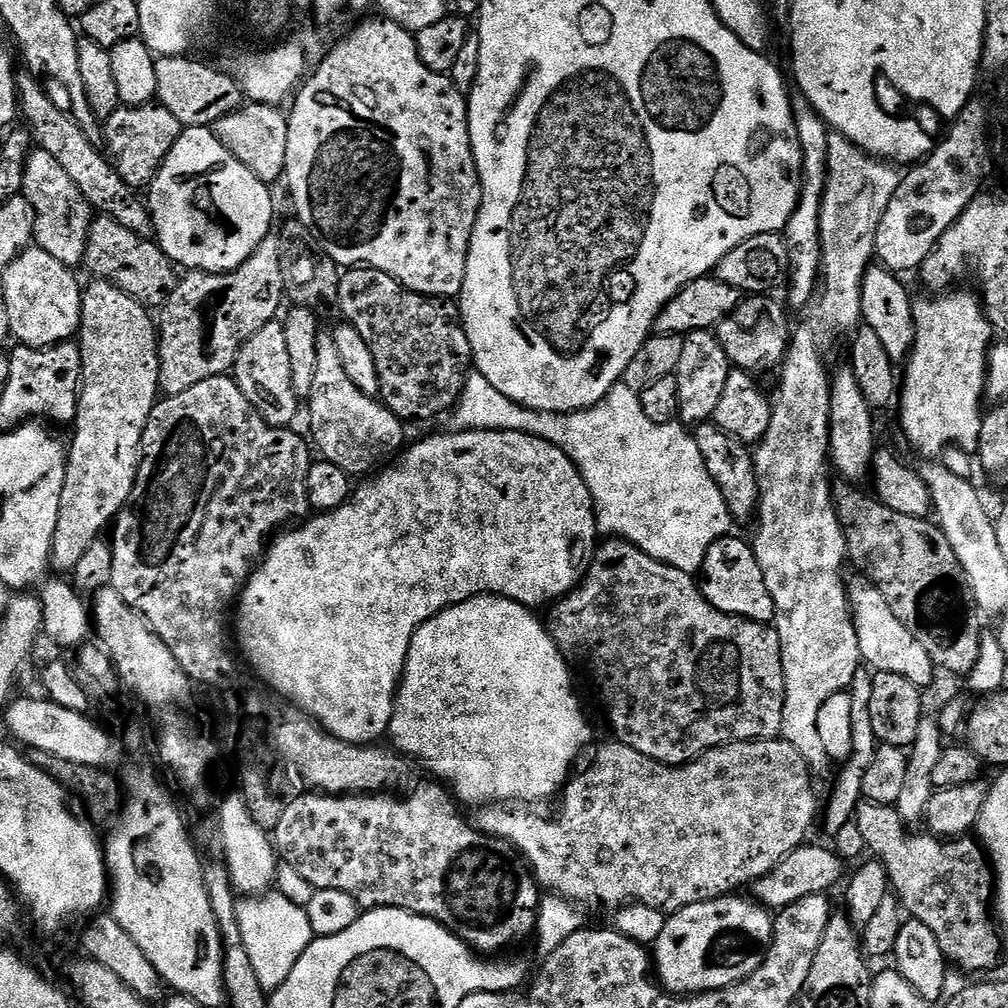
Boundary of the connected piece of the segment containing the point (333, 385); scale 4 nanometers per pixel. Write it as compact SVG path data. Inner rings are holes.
M330 334L321 335L318 342L318 374L314 378L312 395L306 400L306 412L307 408L312 415L311 439L315 451L323 459L334 462L334 466L342 466L353 478L367 477L405 447L405 425L377 397L362 394L362 390L346 378L342 358L338 358L338 346L334 346Z

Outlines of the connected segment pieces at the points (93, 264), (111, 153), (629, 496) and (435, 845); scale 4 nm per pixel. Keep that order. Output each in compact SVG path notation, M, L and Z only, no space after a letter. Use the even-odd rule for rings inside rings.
M103 214L97 215L90 226L84 264L93 277L108 280L149 310L163 306L178 283L177 265L168 259L155 239L134 234L134 230L126 230L126 226Z
M158 102L139 104L133 108L122 106L118 110L114 110L114 114L110 114L108 120L103 121L102 144L106 149L108 159L112 161L112 165L118 170L118 174L122 174L125 182L132 188L144 190L151 185L156 173L164 165L164 160L170 154L174 142L178 142L181 131L182 126L178 122L178 118L174 118L174 114L170 114L170 110Z
M472 370L450 419L451 427L456 430L514 430L558 446L562 454L576 463L576 469L590 490L592 501L596 504L597 529L601 533L608 532L604 534L628 540L650 554L650 558L658 558L658 562L666 562L683 572L699 573L704 566L706 550L710 550L716 540L729 535L731 528L728 527L733 527L726 498L722 498L722 490L718 490L714 478L710 478L710 470L706 470L706 462L702 462L695 435L679 422L650 422L650 418L646 418L646 410L642 410L640 393L630 390L622 382L615 384L606 398L602 398L602 402L593 408L582 408L579 412L535 412L533 408L523 408L518 402L506 398L502 390L494 390L494 386L486 382L481 372Z
M432 783L436 784L418 785L405 800L399 800L396 796L386 796L388 794L325 794L311 790L305 791L300 794L304 796L296 796L292 801L289 799L282 810L282 818L278 818L278 826L274 830L274 847L279 859L296 868L298 874L302 874L302 878L306 878L306 882L310 882L310 886L314 889L342 890L342 894L350 894L350 898L354 898L354 902L362 910L401 908L414 913L415 916L425 916L438 922L443 928L451 930L460 941L480 954L500 952L503 948L510 947L511 944L522 943L527 936L529 939L536 931L536 918L542 899L542 889L537 884L532 869L511 844L496 836L486 835L476 827L475 823L468 821L467 824L463 814L456 809L457 801L453 793L443 783Z

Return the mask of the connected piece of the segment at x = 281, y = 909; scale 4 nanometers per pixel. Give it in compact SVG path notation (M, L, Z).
M276 890L269 891L263 898L241 899L236 910L242 938L258 982L266 993L271 994L278 986L282 986L282 982L286 982L286 978L290 978L294 962L298 962L298 958L302 958L302 954L312 945L314 937L308 913Z

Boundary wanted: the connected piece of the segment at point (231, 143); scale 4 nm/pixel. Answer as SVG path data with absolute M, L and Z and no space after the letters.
M245 102L238 110L218 118L218 122L210 126L218 142L222 142L222 146L226 146L226 150L230 150L230 154L234 154L234 158L238 158L238 162L254 174L254 178L269 186L275 185L275 180L284 176L286 166L288 118L280 110L275 104Z

